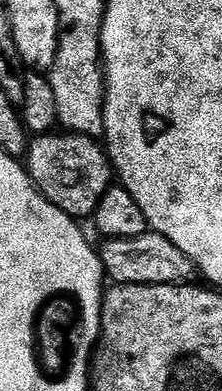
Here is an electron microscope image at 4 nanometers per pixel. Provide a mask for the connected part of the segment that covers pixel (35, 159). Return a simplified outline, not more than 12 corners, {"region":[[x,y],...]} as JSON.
{"region":[[36,135],[25,166],[72,217],[94,216],[113,186],[98,138]]}

